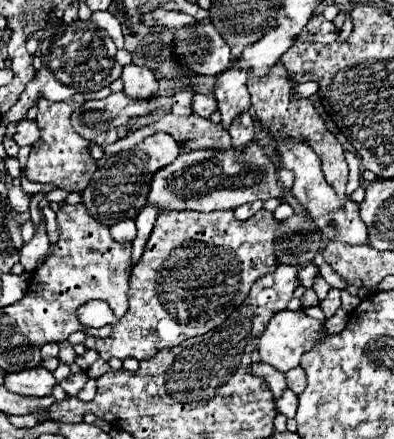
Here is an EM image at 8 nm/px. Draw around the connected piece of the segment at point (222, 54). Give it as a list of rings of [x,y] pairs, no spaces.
[[[208,20],[190,28],[178,28],[174,42],[176,54],[182,56],[182,62],[196,74],[216,76],[232,66],[230,46]]]

